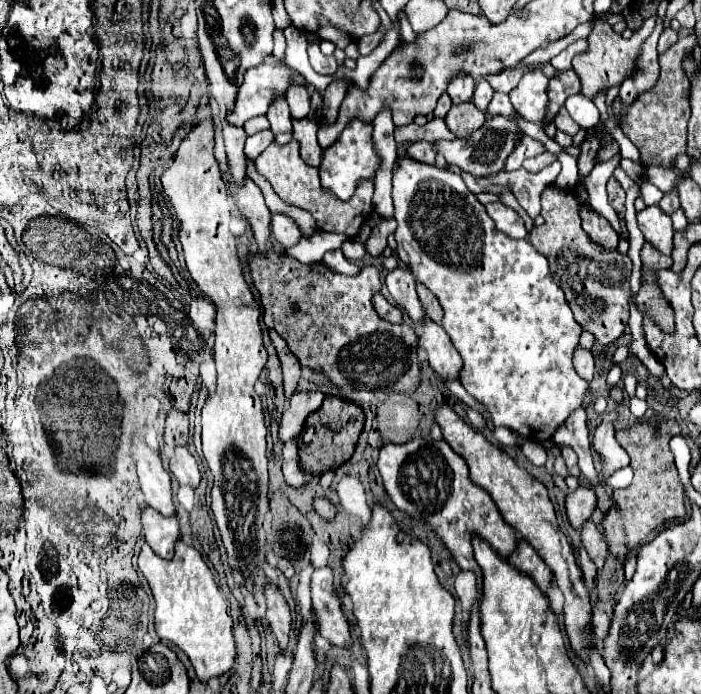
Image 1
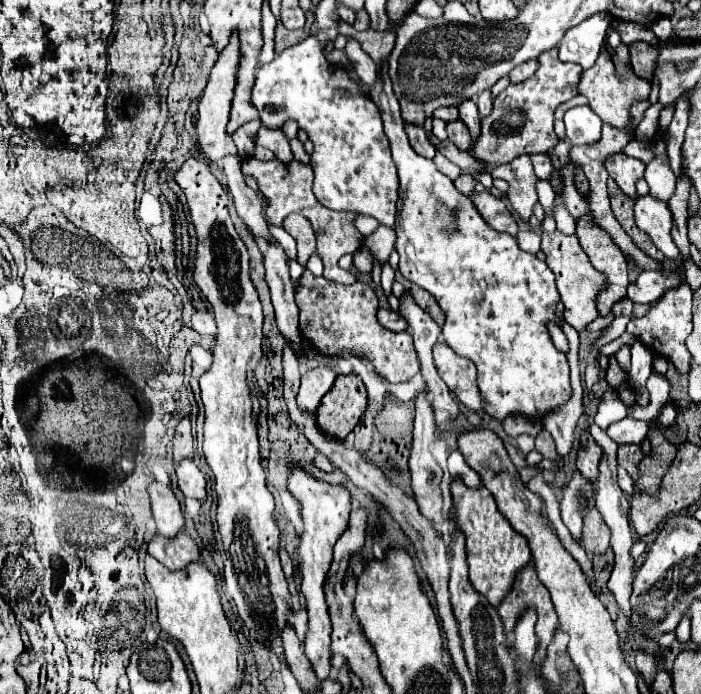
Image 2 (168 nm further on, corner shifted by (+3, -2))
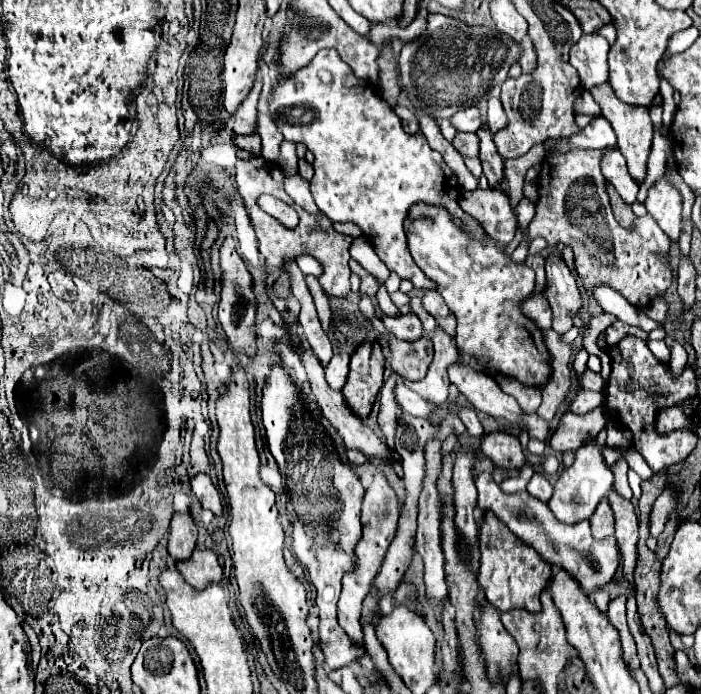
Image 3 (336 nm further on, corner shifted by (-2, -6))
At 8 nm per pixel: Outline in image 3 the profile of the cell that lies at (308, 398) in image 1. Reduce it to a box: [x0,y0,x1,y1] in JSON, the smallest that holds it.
[325,354,349,390]

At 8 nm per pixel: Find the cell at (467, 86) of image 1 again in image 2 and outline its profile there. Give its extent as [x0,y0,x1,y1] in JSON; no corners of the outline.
[458,100,480,138]

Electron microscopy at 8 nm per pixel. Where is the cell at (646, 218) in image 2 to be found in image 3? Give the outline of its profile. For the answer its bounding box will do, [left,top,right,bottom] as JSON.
[645,174,683,240]

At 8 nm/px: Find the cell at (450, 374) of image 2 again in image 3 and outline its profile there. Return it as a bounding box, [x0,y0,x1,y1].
[449,364,523,424]

